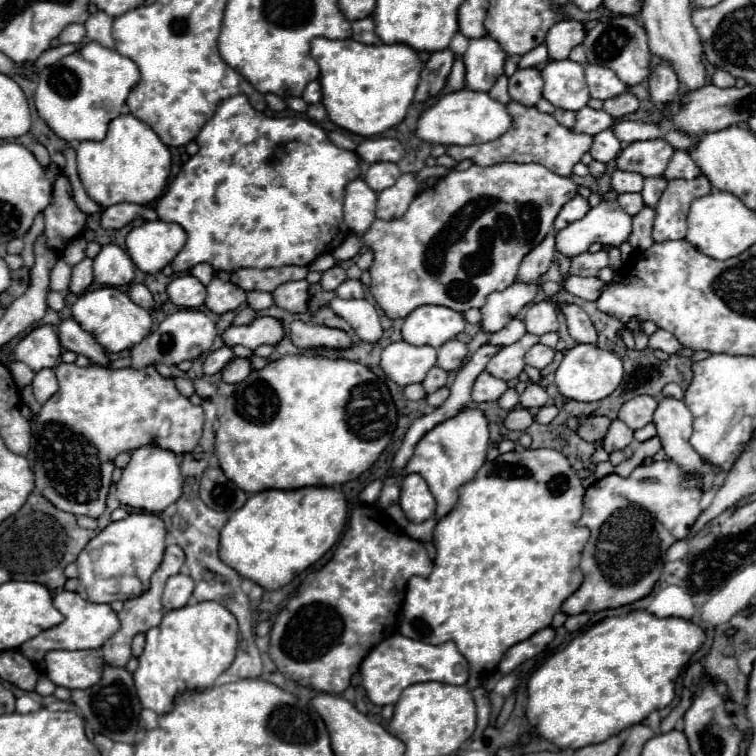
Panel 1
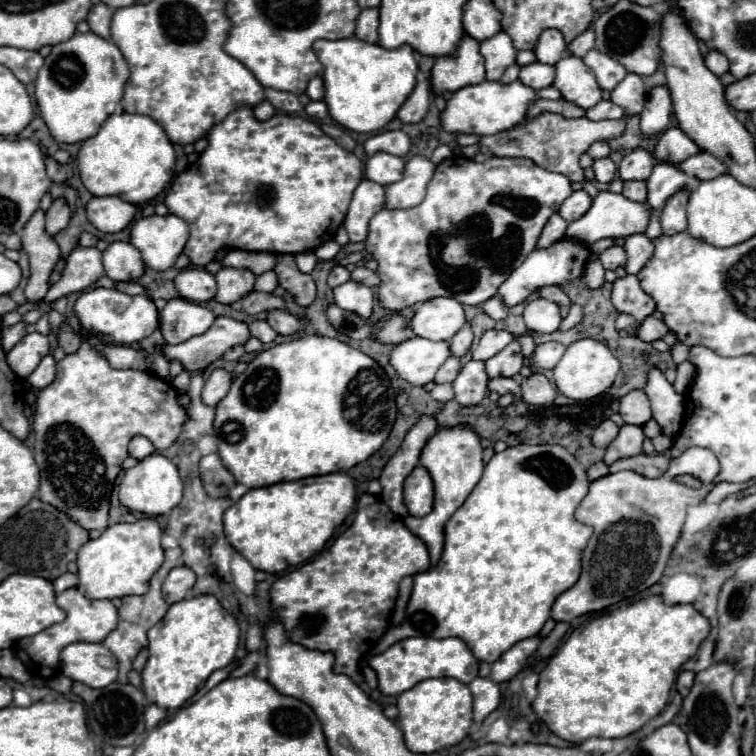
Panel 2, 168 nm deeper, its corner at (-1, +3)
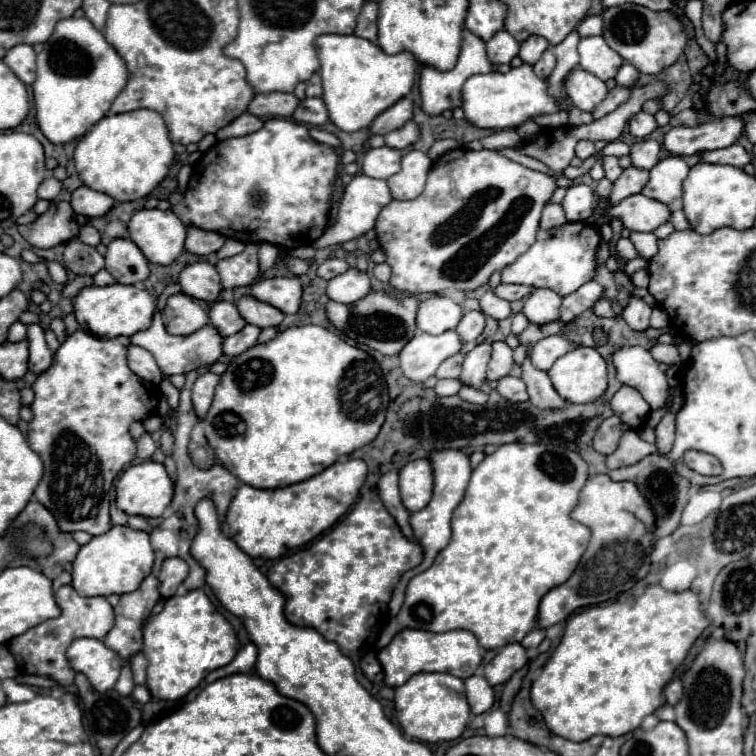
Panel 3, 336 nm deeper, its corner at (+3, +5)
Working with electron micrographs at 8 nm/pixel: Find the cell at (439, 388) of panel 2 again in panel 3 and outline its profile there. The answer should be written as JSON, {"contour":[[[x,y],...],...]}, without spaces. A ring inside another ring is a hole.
{"contour":[[[438,380],[434,390],[438,396],[454,396],[454,394],[458,394],[460,388],[462,388],[462,384],[458,380]]]}

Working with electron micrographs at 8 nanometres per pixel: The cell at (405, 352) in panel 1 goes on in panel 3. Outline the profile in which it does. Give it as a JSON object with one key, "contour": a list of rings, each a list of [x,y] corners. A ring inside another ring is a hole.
{"contour":[[[448,330],[438,336],[420,332],[398,354],[400,368],[412,382],[424,382],[436,374],[438,366],[446,358],[458,354],[462,344],[464,342],[458,338],[456,330]]]}

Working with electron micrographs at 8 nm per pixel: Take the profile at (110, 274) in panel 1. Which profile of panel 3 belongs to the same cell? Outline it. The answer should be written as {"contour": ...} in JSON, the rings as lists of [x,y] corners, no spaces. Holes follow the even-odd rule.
{"contour":[[[116,238],[108,244],[106,270],[120,284],[144,282],[150,274],[146,256],[138,250],[138,246],[132,240],[122,240],[122,238]]]}

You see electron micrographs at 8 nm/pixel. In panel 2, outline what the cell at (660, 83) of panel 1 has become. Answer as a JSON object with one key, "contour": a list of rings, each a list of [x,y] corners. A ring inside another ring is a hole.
{"contour":[[[654,86],[648,92],[646,108],[640,114],[640,128],[644,136],[656,136],[664,132],[670,124],[672,114],[672,96],[668,86]]]}

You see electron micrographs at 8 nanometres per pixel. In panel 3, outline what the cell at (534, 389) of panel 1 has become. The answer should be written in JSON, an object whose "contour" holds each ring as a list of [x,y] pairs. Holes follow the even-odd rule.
{"contour":[[[526,356],[524,362],[522,362],[522,380],[528,386],[530,402],[536,408],[542,408],[542,410],[546,410],[546,408],[552,408],[552,410],[566,408],[568,402],[554,390],[548,374],[530,364],[530,356]]]}

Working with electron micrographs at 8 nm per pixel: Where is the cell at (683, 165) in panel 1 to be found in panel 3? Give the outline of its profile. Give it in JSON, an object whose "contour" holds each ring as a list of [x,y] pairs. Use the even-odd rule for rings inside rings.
{"contour":[[[732,144],[732,146],[722,148],[722,150],[704,152],[702,160],[704,162],[712,162],[712,164],[730,164],[730,166],[744,168],[750,162],[750,156],[748,156],[748,152],[740,144]]]}

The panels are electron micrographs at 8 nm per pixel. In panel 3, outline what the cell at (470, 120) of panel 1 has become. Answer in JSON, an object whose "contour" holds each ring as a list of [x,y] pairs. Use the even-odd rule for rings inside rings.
{"contour":[[[522,64],[518,68],[512,68],[510,72],[490,72],[482,76],[472,76],[466,80],[462,98],[464,98],[464,114],[466,120],[478,128],[492,128],[492,130],[506,130],[506,128],[518,128],[526,120],[532,120],[534,116],[552,114],[562,108],[572,106],[570,98],[564,96],[562,102],[554,100],[548,94],[548,78],[538,78],[532,70],[532,66]]]}

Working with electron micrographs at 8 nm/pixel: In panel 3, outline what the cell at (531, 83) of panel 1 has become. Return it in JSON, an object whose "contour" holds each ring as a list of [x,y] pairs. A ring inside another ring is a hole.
{"contour":[[[548,48],[548,50],[542,54],[542,58],[534,64],[534,72],[536,72],[538,76],[546,78],[546,76],[550,76],[550,72],[554,70],[554,66],[556,66],[556,58],[554,58],[552,50]]]}

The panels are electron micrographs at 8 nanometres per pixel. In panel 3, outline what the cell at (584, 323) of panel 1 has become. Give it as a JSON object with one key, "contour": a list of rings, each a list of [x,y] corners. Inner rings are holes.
{"contour":[[[498,284],[494,288],[494,294],[512,302],[512,300],[522,300],[522,296],[528,296],[530,292],[534,292],[532,286],[518,286],[518,284]]]}

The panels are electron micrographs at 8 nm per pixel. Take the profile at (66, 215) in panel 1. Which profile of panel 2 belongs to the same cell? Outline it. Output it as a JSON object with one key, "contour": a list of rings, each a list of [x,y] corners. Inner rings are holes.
{"contour":[[[56,198],[50,206],[50,210],[46,212],[46,232],[48,234],[58,234],[60,230],[64,230],[68,226],[72,218],[72,212],[70,212],[70,206],[66,204],[64,198]]]}

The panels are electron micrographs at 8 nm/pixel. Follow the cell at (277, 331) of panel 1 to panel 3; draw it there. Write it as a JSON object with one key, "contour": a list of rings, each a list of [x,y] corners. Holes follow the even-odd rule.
{"contour":[[[156,312],[154,322],[152,322],[152,326],[148,330],[142,330],[142,332],[136,332],[134,336],[130,336],[130,344],[146,348],[156,358],[156,362],[162,368],[164,376],[186,374],[190,370],[196,370],[196,368],[202,368],[202,366],[210,366],[222,354],[222,338],[212,326],[204,326],[202,330],[198,330],[198,332],[186,336],[186,338],[172,336],[172,334],[166,332],[166,328],[162,324],[162,318],[160,318],[160,312]]]}

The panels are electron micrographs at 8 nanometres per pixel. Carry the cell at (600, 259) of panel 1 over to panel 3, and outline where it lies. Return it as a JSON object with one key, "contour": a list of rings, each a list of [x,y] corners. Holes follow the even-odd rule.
{"contour":[[[618,238],[618,242],[616,242],[616,254],[618,254],[622,260],[638,258],[638,252],[636,252],[634,244],[632,244],[628,238]]]}

